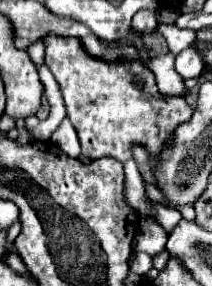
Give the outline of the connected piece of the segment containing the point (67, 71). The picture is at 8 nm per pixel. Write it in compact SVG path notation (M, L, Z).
M45 38L45 64L53 72L61 86L63 100L67 106L67 118L81 140L81 154L89 158L113 156L119 162L133 158L131 148L143 146L149 152L149 160L139 166L143 180L157 186L153 176L153 166L161 158L165 142L177 126L187 122L193 114L185 98L173 98L159 94L155 86L153 72L141 62L117 62L117 66L107 62L97 62L81 50L81 42L75 38Z

